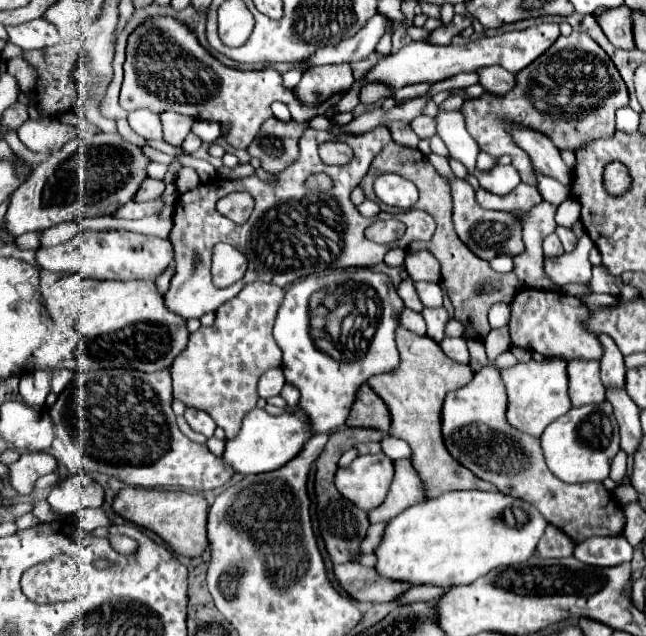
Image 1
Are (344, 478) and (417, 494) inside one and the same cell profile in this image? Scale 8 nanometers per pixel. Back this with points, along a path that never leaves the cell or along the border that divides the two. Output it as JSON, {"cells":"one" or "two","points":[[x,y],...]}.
{"cells":"two","points":[[368,512],[371,512],[372,510],[379,508],[385,502],[394,475],[393,460]]}

